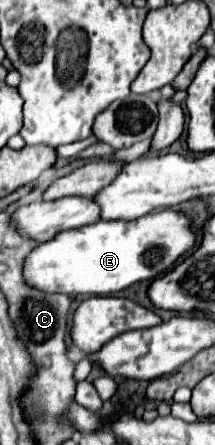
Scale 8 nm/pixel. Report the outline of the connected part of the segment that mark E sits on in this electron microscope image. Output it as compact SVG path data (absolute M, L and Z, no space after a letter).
M162 210L162 212L146 214L144 218L138 218L136 222L94 222L76 230L66 230L48 242L40 242L24 258L22 276L26 284L48 294L56 294L56 292L68 294L68 296L114 294L136 282L154 280L156 276L162 276L178 260L178 256L190 250L196 242L196 234L188 228L188 224L190 220L184 214Z

